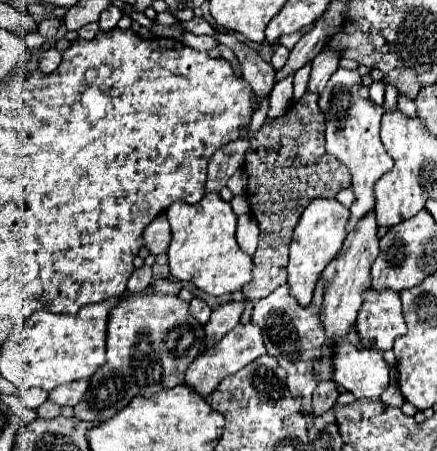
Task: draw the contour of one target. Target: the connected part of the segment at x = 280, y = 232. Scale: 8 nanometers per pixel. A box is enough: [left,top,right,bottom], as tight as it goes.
[241,93,351,299]

